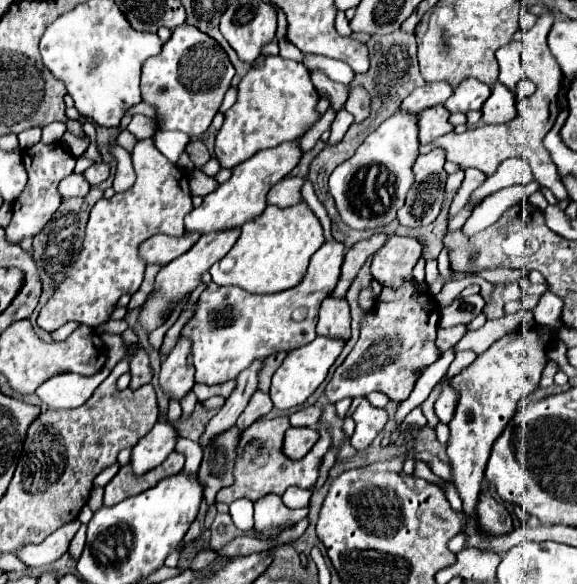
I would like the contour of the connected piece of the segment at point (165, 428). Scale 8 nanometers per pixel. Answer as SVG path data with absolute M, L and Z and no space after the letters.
M156 423L148 435L144 435L132 449L132 467L136 475L158 467L176 447L178 431L170 423Z

